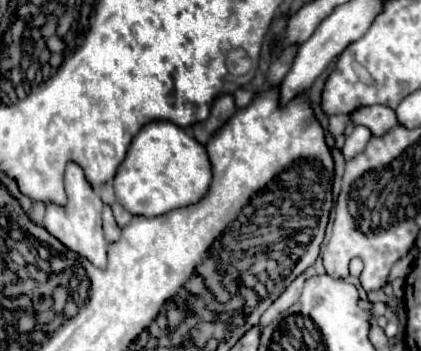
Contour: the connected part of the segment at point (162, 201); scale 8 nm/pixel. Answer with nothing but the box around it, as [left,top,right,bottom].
[115,121,211,217]

